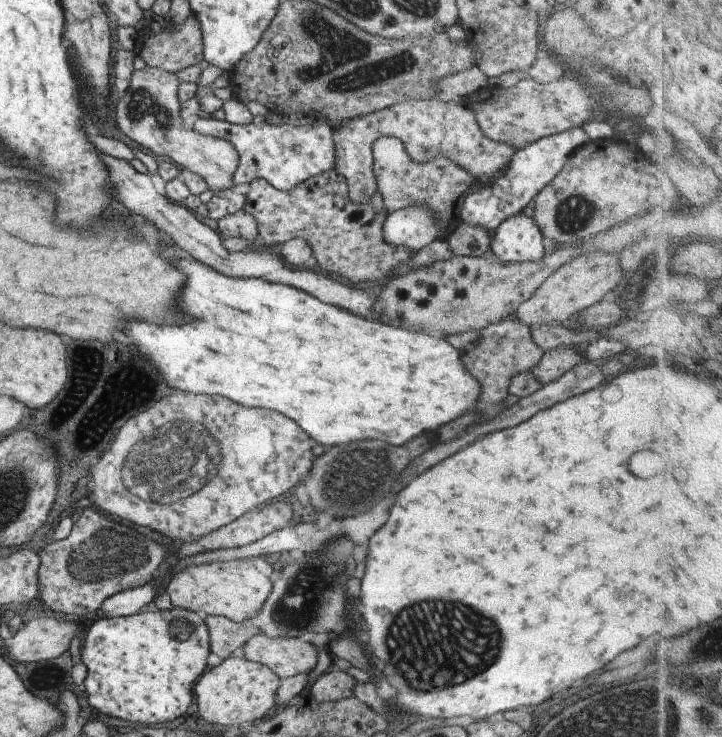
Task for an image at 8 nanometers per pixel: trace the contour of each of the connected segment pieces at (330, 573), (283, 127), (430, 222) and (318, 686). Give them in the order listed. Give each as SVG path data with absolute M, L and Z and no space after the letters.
M347 534L337 537L331 541L324 549L318 553L303 553L297 560L287 563L281 572L281 576L275 580L267 595L266 601L262 607L256 612L254 617L251 617L243 623L236 623L221 615L203 616L204 623L208 630L208 647L215 656L219 656L221 660L229 657L229 654L243 646L249 637L256 634L264 634L266 637L293 637L303 642L313 642L313 644L323 644L329 634L345 634L349 628L345 626L345 604L347 604L347 582L351 578L355 578L355 574L359 574L361 578L361 570L363 564L355 564L351 554L353 554L355 544L349 540Z
M202 114L190 127L199 134L224 140L235 149L238 161L232 181L238 188L253 179L263 179L276 189L286 191L305 179L334 168L334 142L331 128L327 124L283 121L280 125L262 125L255 120L236 125Z
M410 205L387 214L382 222L382 240L387 245L417 251L439 236L434 213L424 205Z
M335 669L334 671L326 670L318 676L314 684L305 692L309 694L316 702L327 700L337 700L352 695L355 688L355 679L345 671Z

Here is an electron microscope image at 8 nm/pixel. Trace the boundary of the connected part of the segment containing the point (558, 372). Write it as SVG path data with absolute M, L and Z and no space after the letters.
M574 348L553 349L542 354L539 362L530 368L530 373L540 385L546 385L563 376L582 360L583 355Z

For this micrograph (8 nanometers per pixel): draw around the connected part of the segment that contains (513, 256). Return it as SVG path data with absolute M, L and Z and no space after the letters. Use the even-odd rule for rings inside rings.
M519 214L498 224L489 248L501 262L538 261L544 257L543 242L534 220Z

